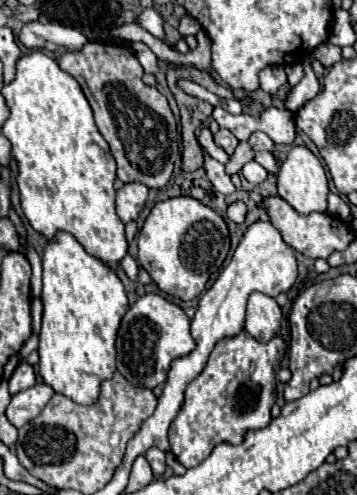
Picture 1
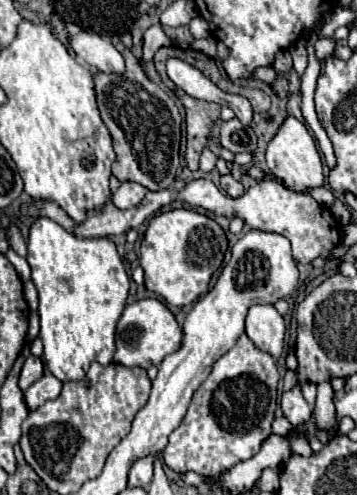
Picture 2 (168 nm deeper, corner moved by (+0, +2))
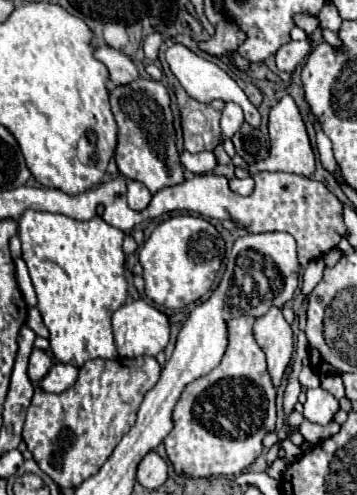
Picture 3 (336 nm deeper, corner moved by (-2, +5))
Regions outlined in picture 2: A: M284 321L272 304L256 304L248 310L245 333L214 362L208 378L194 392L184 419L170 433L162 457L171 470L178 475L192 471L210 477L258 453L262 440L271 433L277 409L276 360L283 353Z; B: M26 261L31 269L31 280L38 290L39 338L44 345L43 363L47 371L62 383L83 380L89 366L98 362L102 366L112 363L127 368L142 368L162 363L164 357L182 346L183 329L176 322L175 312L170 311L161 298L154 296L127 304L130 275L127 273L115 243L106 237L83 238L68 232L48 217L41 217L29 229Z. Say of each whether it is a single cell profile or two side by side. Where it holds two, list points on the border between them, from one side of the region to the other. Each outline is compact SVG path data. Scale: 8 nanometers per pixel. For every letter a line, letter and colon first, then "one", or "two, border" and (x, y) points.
A: two, border (245, 332), (247, 337), (256, 346), (269, 352), (276, 359)
B: two, border (127, 304), (123, 308), (115, 326), (113, 362)

